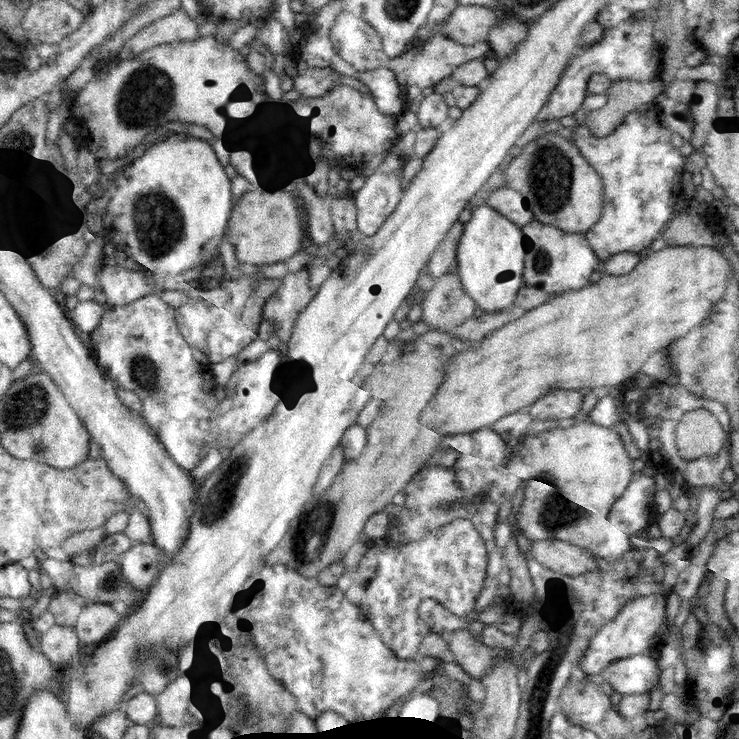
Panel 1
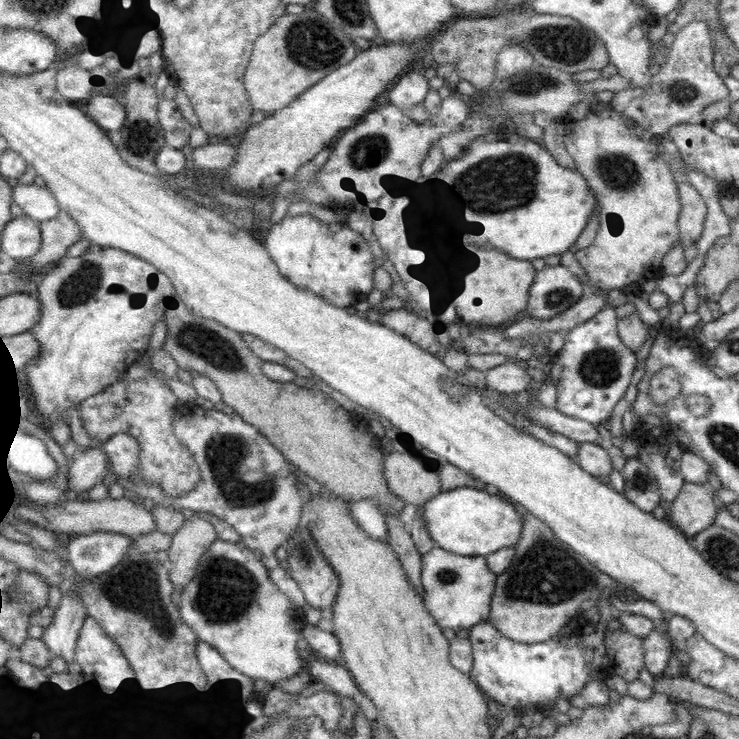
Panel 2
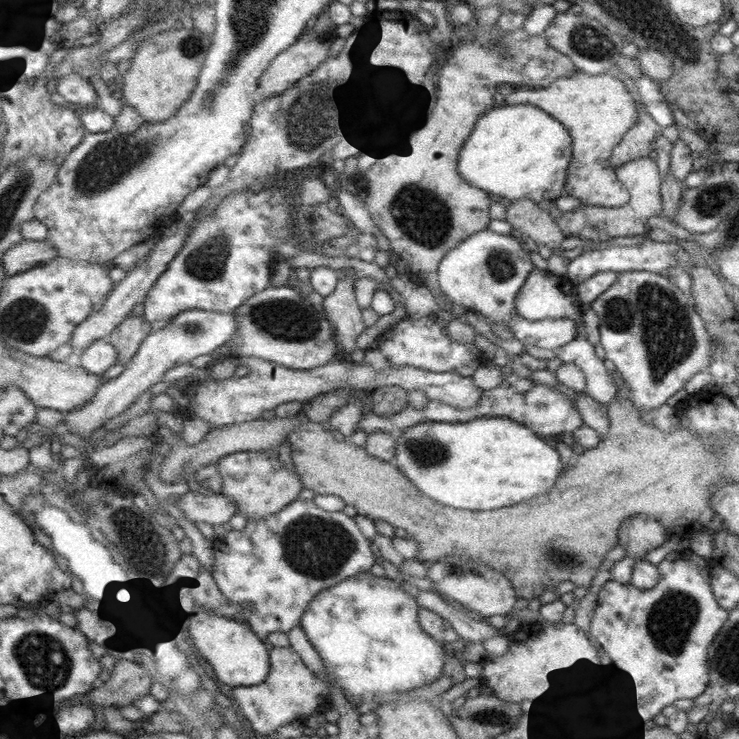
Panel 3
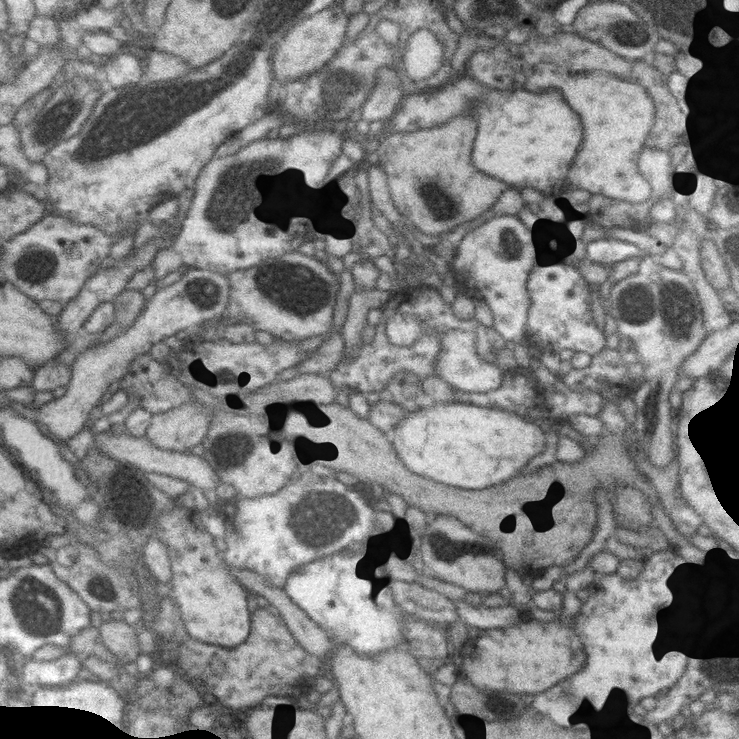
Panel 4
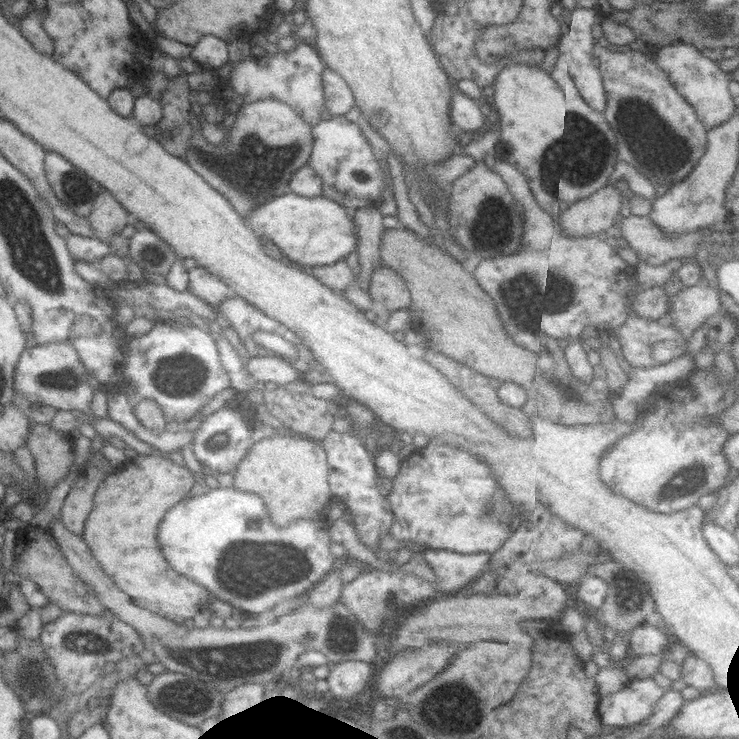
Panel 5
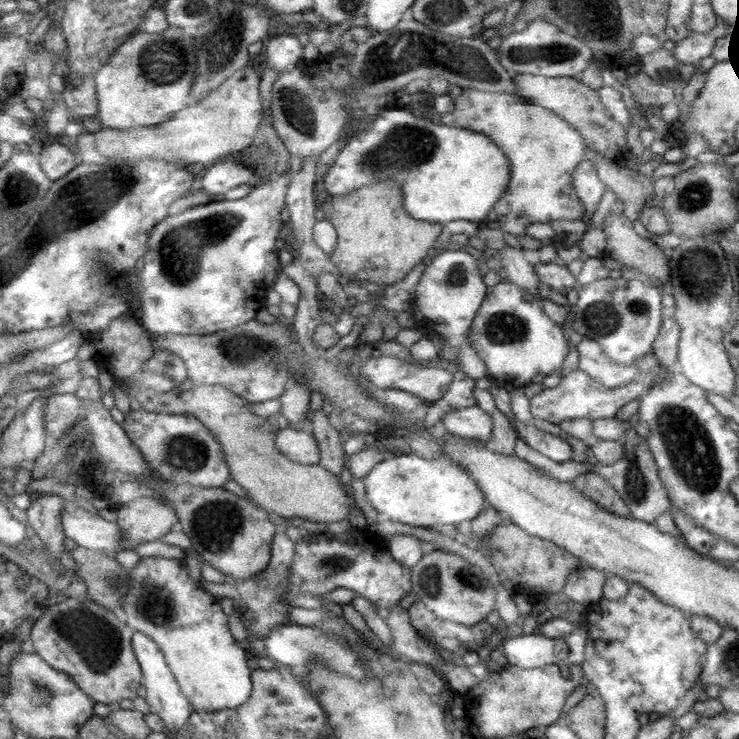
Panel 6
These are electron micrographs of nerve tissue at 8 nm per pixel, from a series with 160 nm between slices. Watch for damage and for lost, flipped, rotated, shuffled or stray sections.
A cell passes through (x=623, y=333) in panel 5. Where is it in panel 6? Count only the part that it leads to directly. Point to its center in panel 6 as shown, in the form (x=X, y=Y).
(x=64, y=413)

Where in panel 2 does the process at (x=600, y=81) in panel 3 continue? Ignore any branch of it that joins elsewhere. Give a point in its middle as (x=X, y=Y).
(x=619, y=160)

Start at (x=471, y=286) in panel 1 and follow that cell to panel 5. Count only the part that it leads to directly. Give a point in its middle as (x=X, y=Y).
(x=309, y=231)

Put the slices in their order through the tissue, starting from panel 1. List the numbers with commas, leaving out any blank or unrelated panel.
1, 2, 5, 6, 4, 3

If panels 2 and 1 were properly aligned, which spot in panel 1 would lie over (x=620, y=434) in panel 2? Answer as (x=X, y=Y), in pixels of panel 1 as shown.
(x=405, y=96)

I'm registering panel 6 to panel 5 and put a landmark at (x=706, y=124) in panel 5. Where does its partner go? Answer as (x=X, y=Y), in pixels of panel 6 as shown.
(x=28, y=647)

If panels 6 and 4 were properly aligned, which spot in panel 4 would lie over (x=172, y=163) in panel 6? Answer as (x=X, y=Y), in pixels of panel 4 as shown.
(x=236, y=90)

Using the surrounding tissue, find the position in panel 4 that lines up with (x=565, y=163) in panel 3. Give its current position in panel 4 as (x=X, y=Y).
(x=588, y=151)

